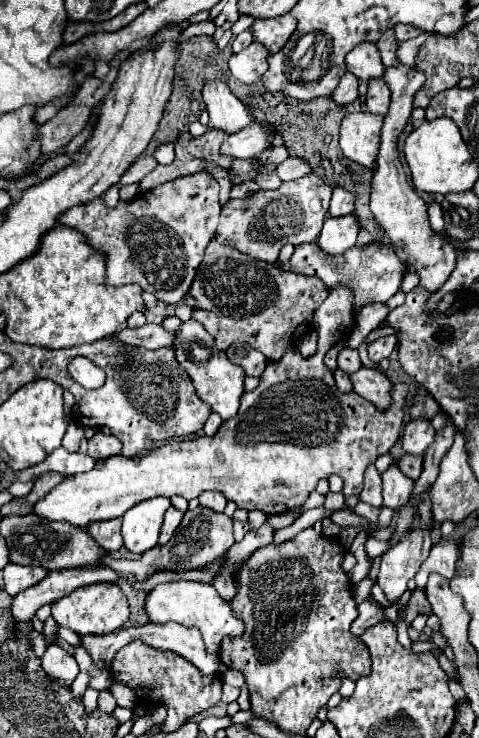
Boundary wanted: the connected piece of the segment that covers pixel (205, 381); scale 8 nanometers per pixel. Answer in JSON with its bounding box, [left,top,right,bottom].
[174,320,246,420]

